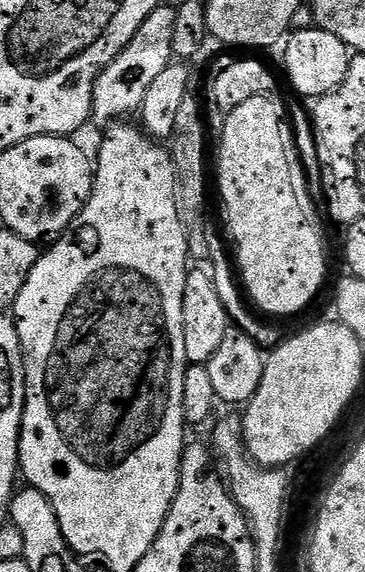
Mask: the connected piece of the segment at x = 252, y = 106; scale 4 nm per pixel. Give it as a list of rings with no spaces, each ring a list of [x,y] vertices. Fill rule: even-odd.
[[[273,94],[271,96],[259,96],[258,98],[249,98],[247,102],[242,102],[242,106],[238,106],[236,109],[234,109],[233,112],[227,113],[223,117],[224,120],[224,129],[220,132],[220,157],[216,160],[216,168],[214,164],[214,176],[216,179],[216,176],[218,179],[220,179],[220,200],[222,203],[224,203],[224,220],[226,223],[228,223],[228,232],[230,235],[232,235],[232,240],[234,243],[236,243],[236,260],[238,263],[240,263],[240,272],[238,268],[238,276],[239,279],[242,281],[244,279],[243,287],[246,289],[248,287],[248,292],[250,295],[252,295],[252,300],[254,303],[257,304],[258,307],[261,308],[259,311],[261,313],[269,312],[272,316],[292,316],[295,314],[295,312],[300,312],[303,310],[304,307],[307,306],[308,303],[311,302],[312,299],[315,298],[316,295],[320,292],[320,287],[324,284],[324,275],[328,272],[328,256],[326,253],[324,253],[324,232],[322,229],[320,229],[320,220],[318,217],[316,217],[316,208],[317,205],[314,203],[313,198],[309,192],[308,188],[308,177],[305,173],[304,165],[301,164],[301,158],[300,158],[300,152],[296,148],[296,135],[293,132],[293,127],[290,123],[290,108],[289,105],[284,105],[282,101],[279,100],[279,95]]]

